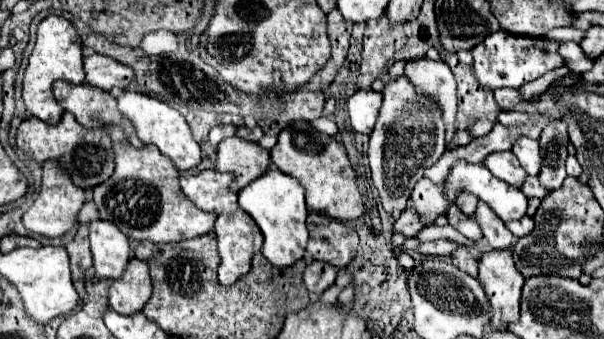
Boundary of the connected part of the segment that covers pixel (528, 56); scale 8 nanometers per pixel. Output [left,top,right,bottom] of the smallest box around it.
[472,30,562,90]

